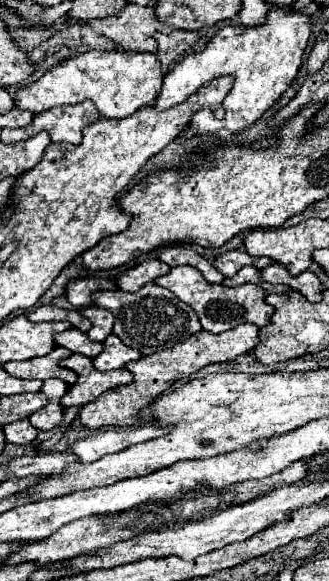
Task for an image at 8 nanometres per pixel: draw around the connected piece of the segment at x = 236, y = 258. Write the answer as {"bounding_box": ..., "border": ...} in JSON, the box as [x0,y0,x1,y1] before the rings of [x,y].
{"bounding_box":[214,248,272,276],"border":[[[244,248],[238,250],[230,250],[224,254],[218,254],[214,260],[214,266],[224,274],[224,276],[234,276],[242,266],[254,266],[254,268],[266,268],[272,260],[262,256],[262,258],[254,258],[250,254],[246,254]]]}

